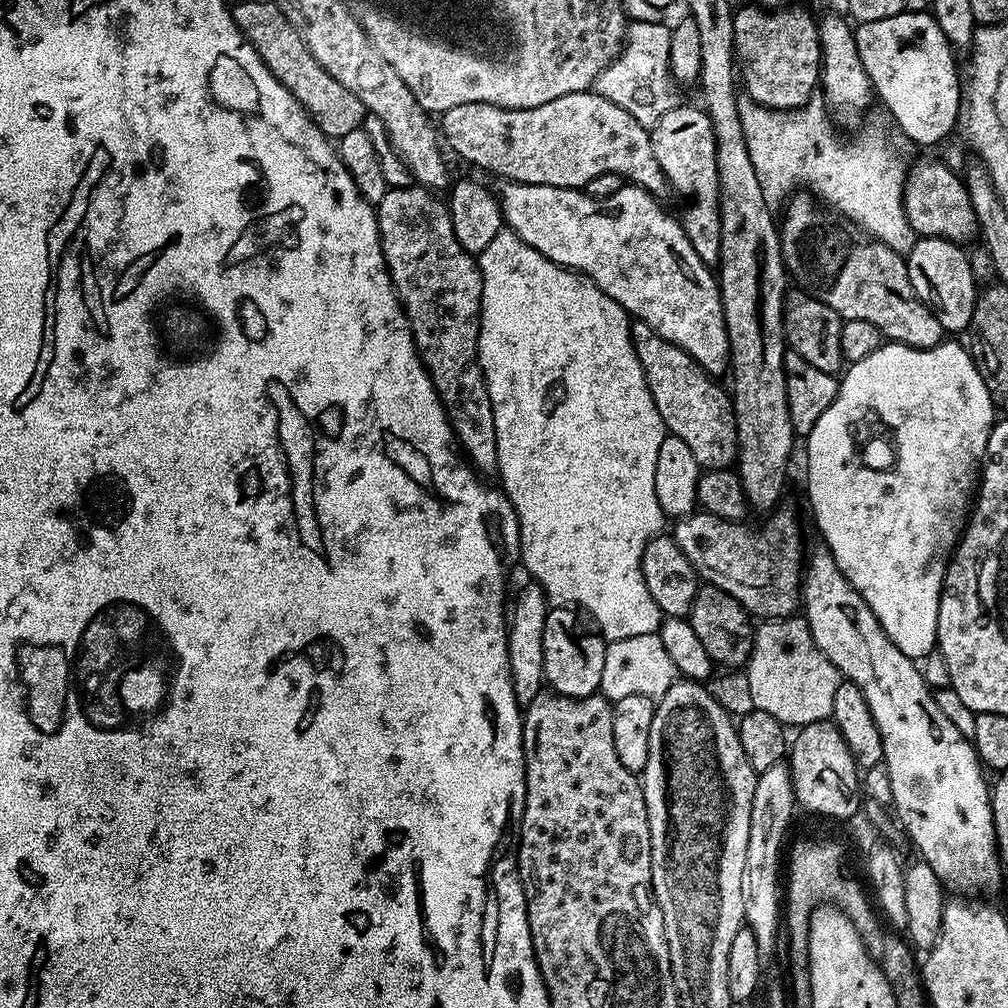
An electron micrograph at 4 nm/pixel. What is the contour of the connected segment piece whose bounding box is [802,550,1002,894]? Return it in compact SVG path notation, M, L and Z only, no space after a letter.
M828 550L811 553L802 576L802 615L808 622L808 629L818 646L818 650L840 672L843 679L854 682L870 706L870 714L878 726L884 751L883 764L886 766L893 790L891 807L902 820L908 832L913 849L917 848L919 859L925 860L938 874L945 889L956 894L972 894L979 888L992 892L1000 884L1002 861L996 842L996 827L992 821L992 797L990 786L984 782L985 771L976 757L971 739L963 736L938 710L933 689L928 689L924 676L919 672L917 661L911 660L882 630L874 610L854 590L854 586L842 574L838 562Z

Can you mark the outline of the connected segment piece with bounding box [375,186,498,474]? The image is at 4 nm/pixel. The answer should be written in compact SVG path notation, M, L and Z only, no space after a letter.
M413 186L411 188L389 187L388 192L382 198L382 202L375 205L376 221L378 222L378 230L380 231L380 245L382 246L382 254L384 255L384 261L388 267L392 284L396 288L396 295L399 296L400 303L404 305L404 313L408 316L408 325L410 326L412 337L419 351L420 360L428 372L428 377L432 380L432 385L436 388L436 393L440 396L440 400L444 404L448 421L452 424L453 437L458 441L458 444L460 440L461 445L459 444L459 447L462 449L463 455L467 457L477 473L495 473L497 471L496 459L498 458L498 450L496 449L496 431L494 430L494 410L490 402L490 394L484 385L484 371L480 369L480 361L476 359L476 347L478 346L478 334L480 333L480 299L482 298L480 266L477 257L473 253L467 252L458 242L458 238L454 234L454 226L452 225L447 203L443 199L439 200L436 196L439 195L431 188L422 188L419 186Z

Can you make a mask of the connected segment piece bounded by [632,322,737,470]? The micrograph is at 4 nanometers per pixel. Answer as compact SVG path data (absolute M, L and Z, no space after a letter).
M639 322L632 324L632 341L638 354L638 362L644 371L646 386L650 390L650 398L654 398L654 406L658 406L658 414L662 418L665 429L671 435L682 438L686 446L690 446L690 454L694 454L697 464L704 470L728 470L736 463L736 415L732 409L732 397L727 391L719 388L717 381L709 376L706 369L686 350L674 346L662 334L658 334L650 326Z

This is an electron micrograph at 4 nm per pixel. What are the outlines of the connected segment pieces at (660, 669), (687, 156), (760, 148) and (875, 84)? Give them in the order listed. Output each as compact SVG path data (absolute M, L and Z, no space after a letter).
M656 632L634 634L634 638L613 640L606 647L606 662L602 666L600 692L610 701L630 698L630 694L642 694L646 698L659 701L660 697L675 684L678 673L674 658L662 646L662 638Z
M678 106L666 114L651 129L654 158L666 174L669 189L684 199L682 223L690 246L709 266L720 263L720 183L718 182L718 158L712 119L703 107L684 108Z
M820 94L813 95L799 110L767 108L747 98L737 99L736 105L738 118L742 122L742 134L746 138L746 150L750 150L750 162L754 162L754 174L758 174L762 198L766 198L768 205L783 205L797 190L807 190L841 217L860 225L869 236L890 246L890 250L901 254L912 251L918 237L910 226L904 209L906 163L904 164L903 158L896 153L895 146L882 133L864 132L849 144L836 140L832 133L833 121L830 119L829 109Z
M903 11L894 18L881 18L879 22L859 25L854 35L858 58L862 58L862 66L870 78L873 93L888 107L897 126L914 143L940 144L955 128L957 131L962 116L962 72L956 69L957 53L931 14Z

